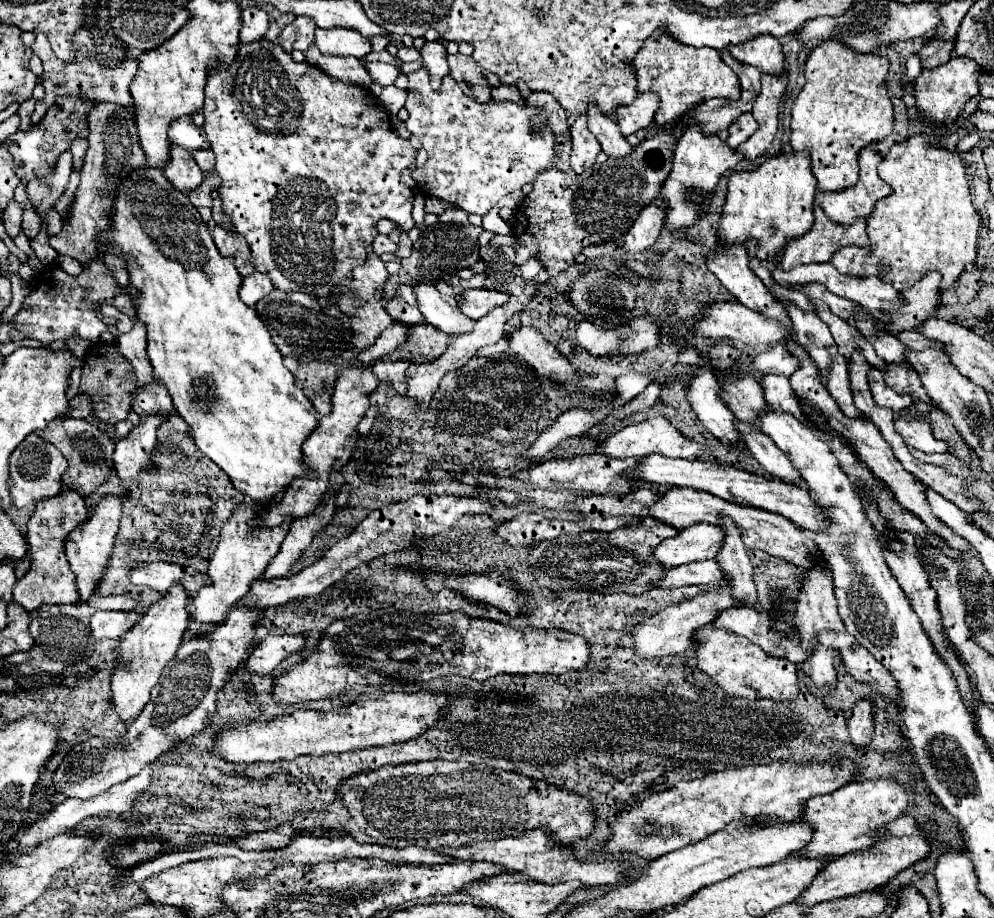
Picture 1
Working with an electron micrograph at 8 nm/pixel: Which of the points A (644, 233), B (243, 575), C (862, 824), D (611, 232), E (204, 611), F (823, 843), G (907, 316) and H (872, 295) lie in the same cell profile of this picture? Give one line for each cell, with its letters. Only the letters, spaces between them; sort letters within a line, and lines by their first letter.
A
B E
C F
D
G
H

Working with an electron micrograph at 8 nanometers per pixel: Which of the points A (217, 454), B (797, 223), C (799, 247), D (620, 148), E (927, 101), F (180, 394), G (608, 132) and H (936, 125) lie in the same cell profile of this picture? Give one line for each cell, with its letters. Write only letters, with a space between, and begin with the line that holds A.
A F
B
C
D G
E H

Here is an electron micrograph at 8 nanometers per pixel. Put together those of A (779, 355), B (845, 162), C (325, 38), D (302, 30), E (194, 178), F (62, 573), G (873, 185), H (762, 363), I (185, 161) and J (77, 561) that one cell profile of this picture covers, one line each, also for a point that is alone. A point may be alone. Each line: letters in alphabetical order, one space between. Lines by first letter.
A H
B
C
D
E I
F
G
J

